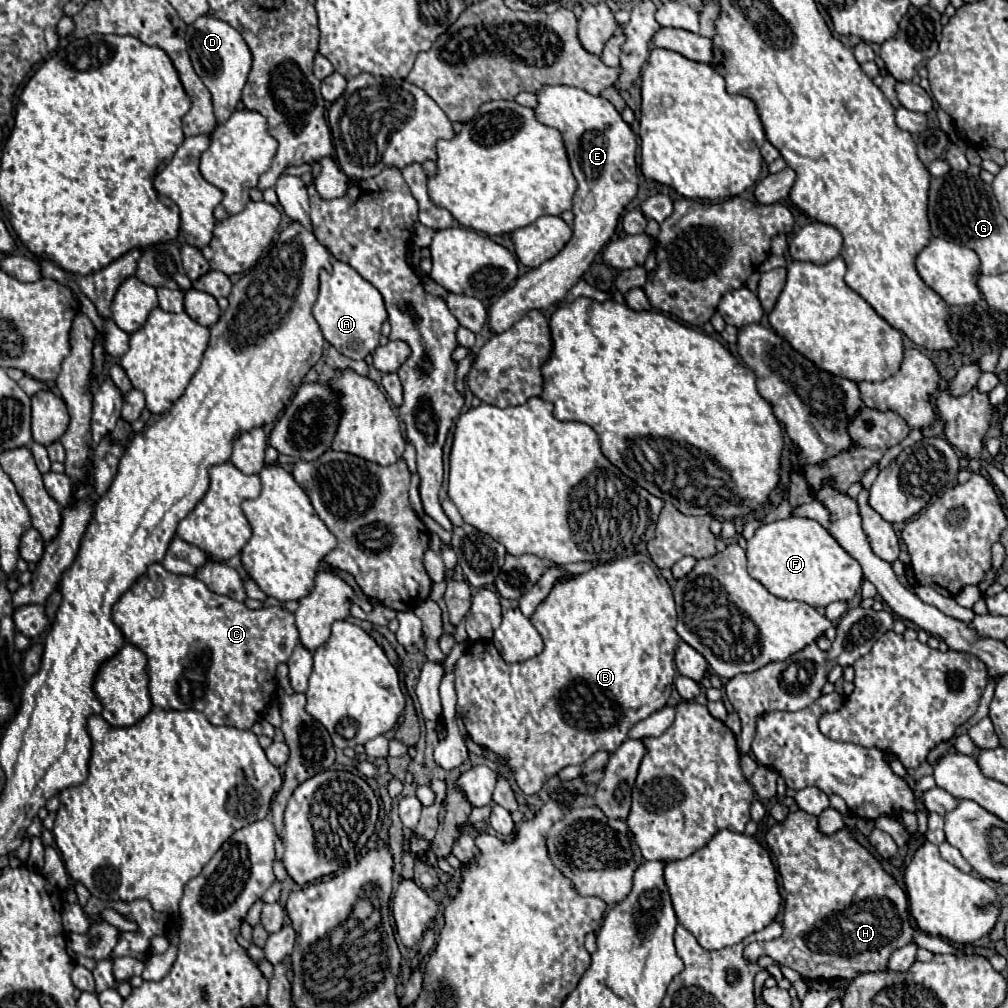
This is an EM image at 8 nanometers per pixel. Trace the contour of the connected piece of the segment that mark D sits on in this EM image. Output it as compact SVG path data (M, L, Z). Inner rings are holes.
M201 16L191 26L187 26L185 40L187 40L187 52L191 56L193 68L211 92L213 112L215 112L215 120L219 126L235 112L235 106L241 100L241 90L243 90L243 86L247 82L247 74L251 70L249 46L235 28L231 28L223 20L209 18L209 16Z

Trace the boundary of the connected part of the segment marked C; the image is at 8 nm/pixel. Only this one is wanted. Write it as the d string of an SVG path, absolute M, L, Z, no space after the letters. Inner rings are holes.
M151 564L145 572L143 578L139 578L113 606L113 622L121 628L125 640L133 646L137 646L145 656L147 656L147 676L149 676L149 694L151 694L151 702L153 706L159 706L165 710L165 706L169 706L171 710L199 710L205 714L205 718L213 724L213 726L235 726L241 730L249 730L257 720L261 720L269 708L269 702L273 698L273 692L277 688L275 682L275 668L279 662L287 662L287 658L291 656L293 648L299 644L299 632L295 628L295 618L289 610L281 608L281 606L269 606L269 608L261 608L261 610L249 610L245 604L229 598L229 596L221 596L211 592L201 580L193 578L193 576L181 576L181 574L171 574L167 572L161 564ZM145 580L159 580L163 582L163 594L161 596L151 596L145 590Z

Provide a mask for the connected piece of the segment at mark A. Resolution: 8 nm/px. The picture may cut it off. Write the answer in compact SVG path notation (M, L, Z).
M333 258L331 266L331 272L321 270L319 274L319 296L313 308L313 316L331 346L335 346L341 354L353 360L363 360L379 346L381 324L387 320L383 298L379 290L363 280L347 262Z

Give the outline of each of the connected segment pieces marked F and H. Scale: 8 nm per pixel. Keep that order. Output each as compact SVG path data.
M799 516L763 524L747 542L747 560L751 578L759 580L773 596L807 602L813 608L825 608L835 600L851 600L863 580L859 562L819 522Z
M797 810L793 814L789 814L785 818L785 822L777 822L769 832L767 832L767 844L773 852L773 856L777 858L777 870L783 878L783 888L785 888L785 918L783 918L783 934L771 942L753 942L747 946L747 958L751 958L751 962L757 962L759 956L767 954L771 958L775 958L779 964L783 966L789 966L791 970L799 972L805 980L827 980L827 982L833 982L833 980L839 980L839 978L855 978L859 974L867 974L867 972L879 972L879 970L885 970L887 968L887 958L903 948L905 944L909 944L913 940L913 922L911 922L911 916L907 914L907 896L905 892L899 888L899 884L883 870L883 866L879 864L879 860L875 860L875 856L863 848L851 834L847 828L835 832L835 834L821 834L817 830L817 818L813 814L807 814L803 810Z

